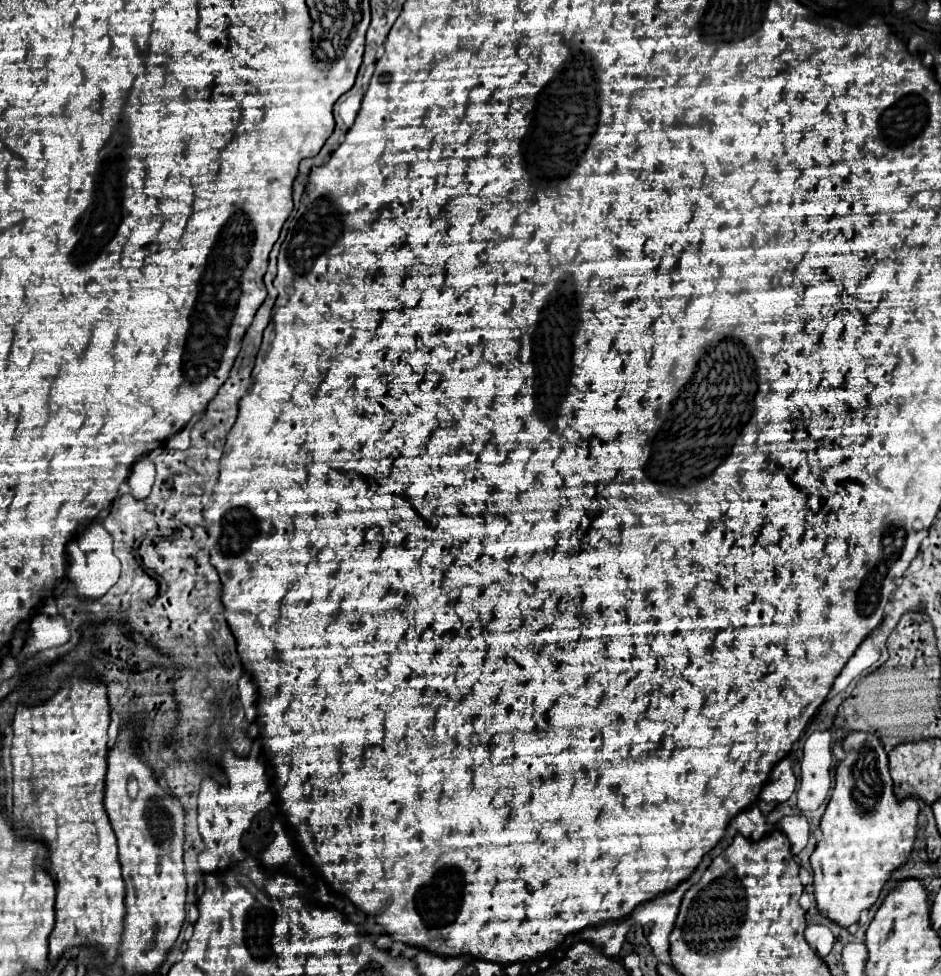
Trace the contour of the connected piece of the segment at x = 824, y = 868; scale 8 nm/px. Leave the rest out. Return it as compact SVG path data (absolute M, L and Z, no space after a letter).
M850 732L844 740L844 752L846 758L836 768L834 792L820 822L822 838L816 844L814 854L810 856L810 864L814 870L814 898L818 912L838 926L848 928L860 920L862 910L870 910L876 904L892 872L908 862L916 840L916 820L920 804L916 798L898 800L894 796L892 778L888 772L888 756L874 734Z

